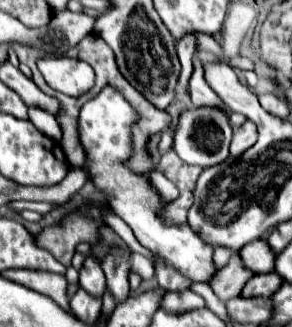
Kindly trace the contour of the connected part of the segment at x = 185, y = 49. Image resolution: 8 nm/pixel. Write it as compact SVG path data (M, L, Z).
M187 33L179 43L177 43L177 53L179 53L179 61L181 61L181 89L185 89L185 83L187 79L191 77L193 73L193 65L191 65L191 59L193 59L193 53L197 51L197 39L195 39L195 33Z

